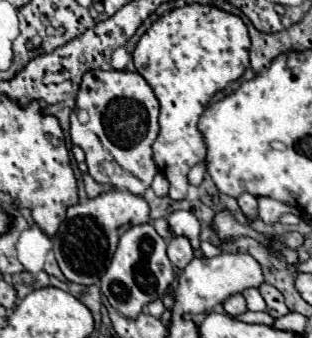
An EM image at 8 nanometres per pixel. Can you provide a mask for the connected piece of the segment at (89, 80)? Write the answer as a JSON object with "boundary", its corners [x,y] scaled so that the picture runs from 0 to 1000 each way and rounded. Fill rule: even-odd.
{"boundary":[[[279,210],[247,275],[247,322],[285,334],[285,364],[260,370],[247,340],[228,340],[228,423],[272,447],[285,518],[311,541],[458,577],[503,512],[484,429],[510,399],[510,299],[471,240],[420,210]]]}

